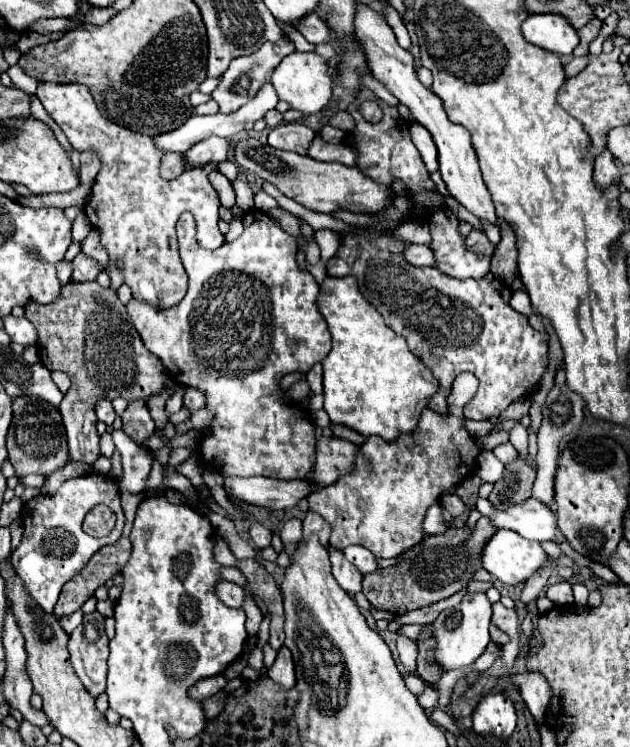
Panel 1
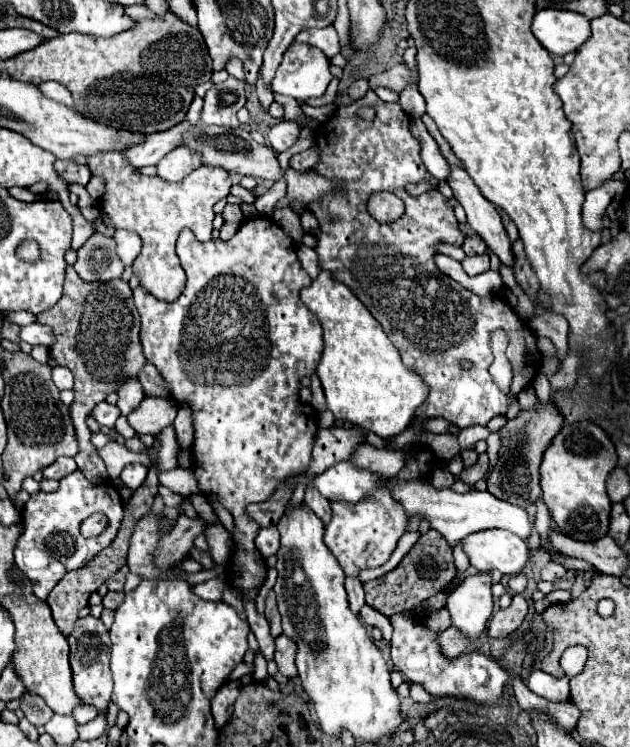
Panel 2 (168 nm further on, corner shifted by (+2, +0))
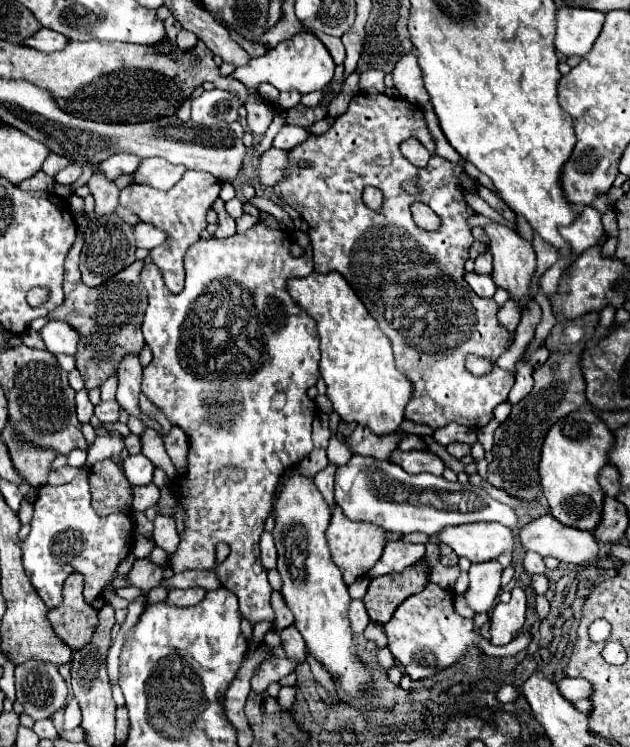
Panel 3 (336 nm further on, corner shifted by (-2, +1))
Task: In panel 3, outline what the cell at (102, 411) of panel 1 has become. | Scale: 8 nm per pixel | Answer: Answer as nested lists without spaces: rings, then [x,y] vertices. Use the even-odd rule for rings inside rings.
[[[100,402],[96,408],[94,408],[94,414],[98,416],[98,420],[102,424],[112,424],[112,422],[118,422],[118,416],[120,416],[120,406],[116,402]]]

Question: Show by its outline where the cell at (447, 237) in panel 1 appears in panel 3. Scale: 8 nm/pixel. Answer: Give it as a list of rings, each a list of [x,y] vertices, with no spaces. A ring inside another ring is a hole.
[[[484,252],[474,260],[474,270],[480,274],[492,274],[492,254]]]

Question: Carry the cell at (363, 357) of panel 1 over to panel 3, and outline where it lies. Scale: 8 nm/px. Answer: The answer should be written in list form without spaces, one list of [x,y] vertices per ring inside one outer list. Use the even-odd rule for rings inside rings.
[[[312,272],[306,278],[288,280],[288,290],[290,290],[290,296],[318,322],[320,350],[322,350],[320,376],[324,378],[328,386],[326,396],[330,398],[334,412],[338,412],[340,418],[346,422],[356,420],[358,424],[368,426],[378,436],[396,432],[404,420],[404,408],[408,400],[412,398],[412,382],[404,378],[402,372],[394,366],[394,356],[392,356],[392,346],[390,346],[388,336],[380,332],[376,320],[368,314],[366,306],[354,294],[350,284],[340,274]]]

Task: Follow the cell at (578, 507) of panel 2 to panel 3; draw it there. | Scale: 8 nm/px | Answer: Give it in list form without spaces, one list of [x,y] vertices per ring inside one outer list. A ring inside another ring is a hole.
[[[584,408],[552,426],[542,444],[538,472],[542,494],[548,500],[550,512],[558,522],[578,530],[596,530],[602,520],[604,500],[604,490],[598,484],[598,474],[608,464],[608,454],[612,448],[614,434],[608,430],[602,418]]]

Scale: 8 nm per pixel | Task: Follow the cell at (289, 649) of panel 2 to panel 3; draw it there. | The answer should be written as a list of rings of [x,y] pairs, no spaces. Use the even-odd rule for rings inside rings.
[[[294,626],[284,628],[280,632],[280,638],[282,638],[282,648],[284,648],[288,660],[294,664],[302,664],[306,660],[306,648],[304,648],[304,640],[296,632],[296,628]]]

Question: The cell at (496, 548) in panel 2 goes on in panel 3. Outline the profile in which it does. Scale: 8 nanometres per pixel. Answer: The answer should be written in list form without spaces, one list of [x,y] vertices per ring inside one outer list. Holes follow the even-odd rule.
[[[496,522],[444,528],[438,540],[448,544],[458,556],[466,556],[472,564],[496,560],[504,552],[516,554],[516,540],[512,530]]]

